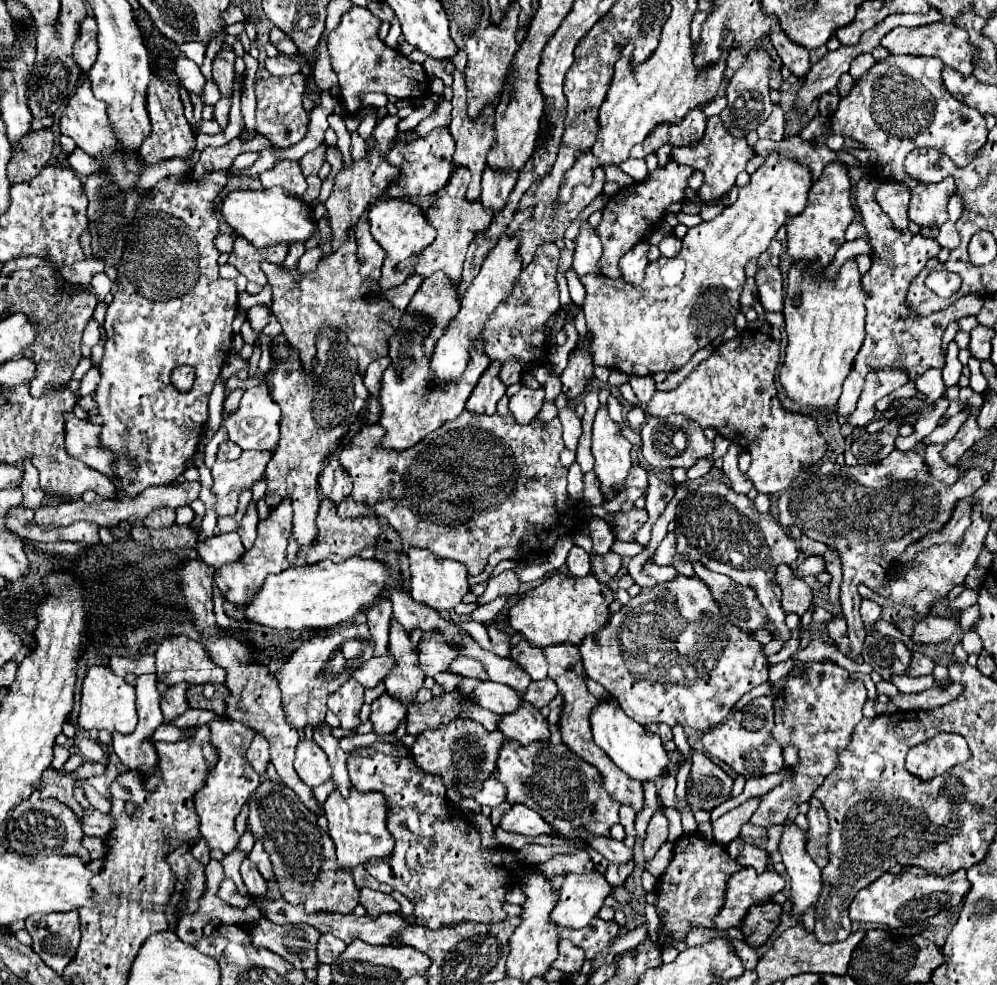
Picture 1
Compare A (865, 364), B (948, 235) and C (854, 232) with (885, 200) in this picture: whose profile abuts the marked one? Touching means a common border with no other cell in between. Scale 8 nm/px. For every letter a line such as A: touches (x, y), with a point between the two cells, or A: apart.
A: touches (885, 212)
B: apart
C: apart

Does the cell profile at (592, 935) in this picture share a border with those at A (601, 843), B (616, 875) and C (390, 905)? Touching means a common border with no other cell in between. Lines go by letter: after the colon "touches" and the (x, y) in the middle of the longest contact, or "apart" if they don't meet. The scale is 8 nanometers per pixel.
A: apart
B: apart
C: apart

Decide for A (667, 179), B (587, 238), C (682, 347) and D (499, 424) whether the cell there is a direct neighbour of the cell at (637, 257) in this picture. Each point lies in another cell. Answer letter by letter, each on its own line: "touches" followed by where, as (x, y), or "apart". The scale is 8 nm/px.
A: touches (622, 257)
B: apart
C: touches (642, 279)
D: apart

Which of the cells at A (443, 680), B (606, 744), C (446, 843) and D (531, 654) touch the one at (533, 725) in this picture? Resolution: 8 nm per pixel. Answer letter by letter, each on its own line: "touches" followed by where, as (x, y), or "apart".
A: apart
B: apart
C: apart
D: apart

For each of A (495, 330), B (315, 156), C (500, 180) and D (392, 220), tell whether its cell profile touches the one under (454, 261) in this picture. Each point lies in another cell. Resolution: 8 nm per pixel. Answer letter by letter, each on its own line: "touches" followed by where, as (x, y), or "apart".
A: apart
B: apart
C: touches (484, 207)
D: touches (434, 237)

